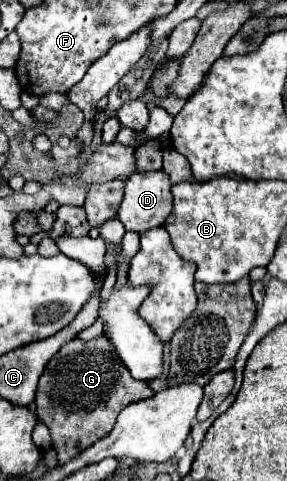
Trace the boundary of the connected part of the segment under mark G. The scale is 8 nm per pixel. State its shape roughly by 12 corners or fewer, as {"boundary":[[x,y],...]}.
{"boundary":[[104,336],[46,366],[38,418],[58,464],[150,398]]}

